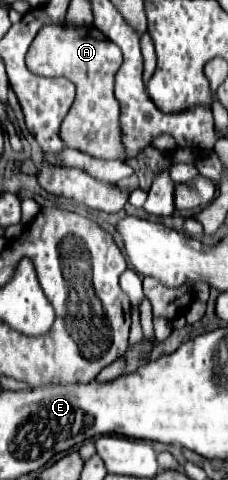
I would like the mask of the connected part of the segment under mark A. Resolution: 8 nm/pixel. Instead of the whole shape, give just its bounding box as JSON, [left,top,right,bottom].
[27,26,123,160]

